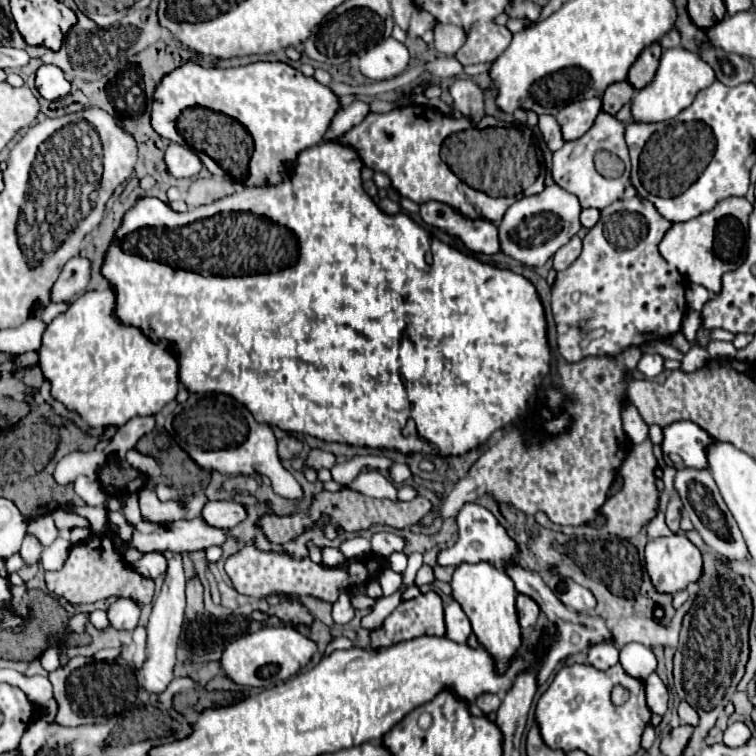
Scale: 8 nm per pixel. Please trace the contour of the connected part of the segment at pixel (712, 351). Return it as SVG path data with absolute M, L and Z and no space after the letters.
M709 341L707 343L707 351L711 356L711 359L734 359L737 353L736 348L733 346L732 342L726 341Z

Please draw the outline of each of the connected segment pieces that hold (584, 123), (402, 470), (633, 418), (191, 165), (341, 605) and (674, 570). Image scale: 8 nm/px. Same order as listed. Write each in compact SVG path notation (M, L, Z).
M599 97L577 101L577 103L563 107L557 113L557 123L561 127L563 139L571 141L571 139L579 139L583 133L587 133L599 111L601 111Z
M395 463L389 472L391 478L397 483L403 483L412 476L408 465L404 463Z
M629 399L623 401L623 429L633 443L643 443L649 437L647 423L639 417L639 411L635 405L631 405Z
M171 143L167 147L165 163L167 163L167 169L173 177L193 177L203 167L201 159L189 147L183 147L177 143Z
M341 593L339 599L333 603L333 621L339 625L345 625L353 619L353 615L355 615L355 609L351 605L349 593Z
M673 533L669 537L657 537L645 545L645 569L657 593L673 595L701 577L703 559L701 551L685 537L685 533Z

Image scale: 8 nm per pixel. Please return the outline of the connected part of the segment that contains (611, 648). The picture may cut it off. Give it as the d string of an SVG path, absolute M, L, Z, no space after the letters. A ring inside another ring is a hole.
M599 643L599 645L593 645L589 649L589 663L595 667L595 669L609 669L613 667L615 663L619 663L619 649L615 645L609 645L609 643Z

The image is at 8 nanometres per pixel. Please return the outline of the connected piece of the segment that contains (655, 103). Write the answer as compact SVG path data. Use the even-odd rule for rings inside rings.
M683 47L665 49L659 61L659 69L651 81L651 85L637 89L633 101L631 101L631 121L635 123L659 123L675 117L683 109L687 109L695 95L709 87L715 81L713 69L693 51L687 51Z

